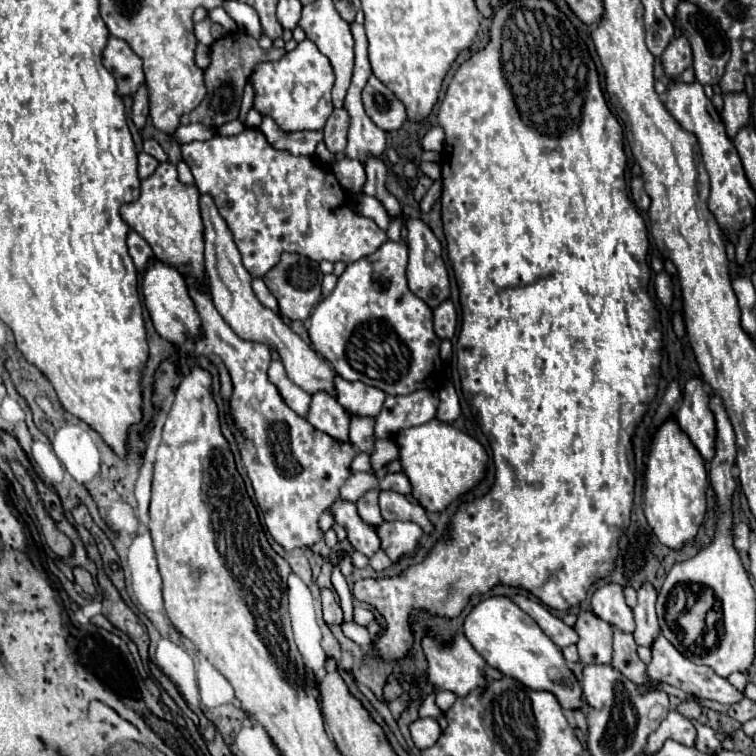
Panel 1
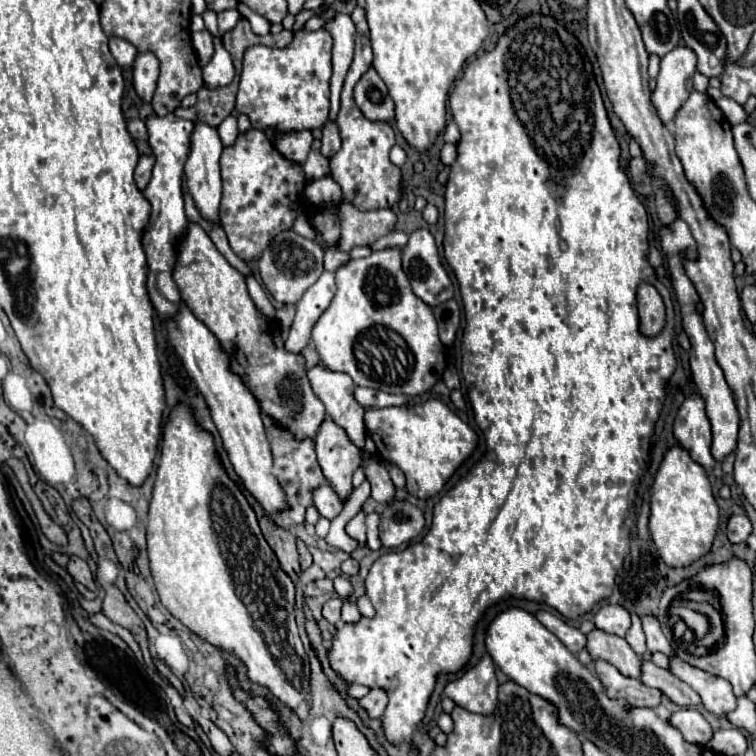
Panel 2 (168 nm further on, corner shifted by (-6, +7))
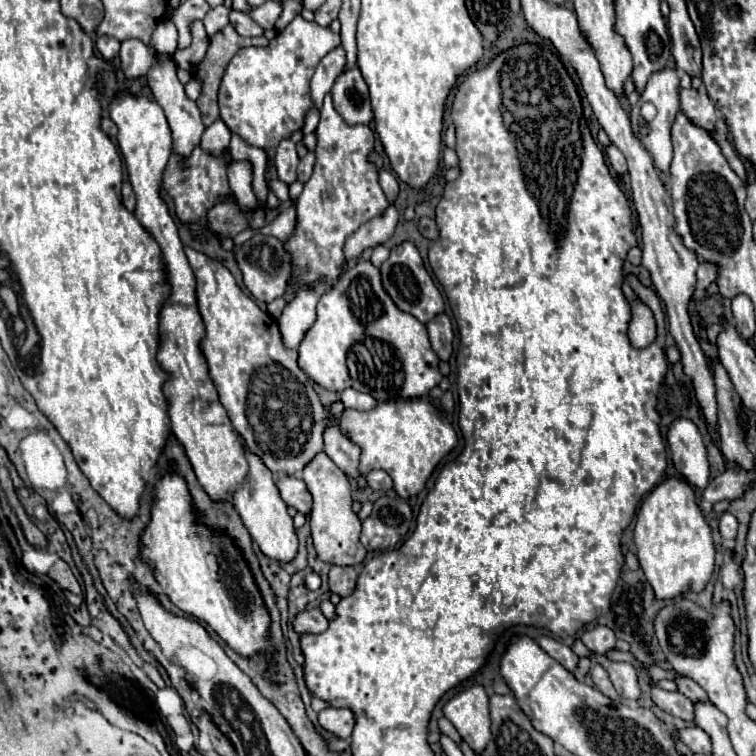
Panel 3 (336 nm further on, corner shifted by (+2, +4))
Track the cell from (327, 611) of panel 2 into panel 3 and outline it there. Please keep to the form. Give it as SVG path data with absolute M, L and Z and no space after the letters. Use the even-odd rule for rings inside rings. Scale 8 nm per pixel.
M320 607L302 611L294 621L294 631L300 635L302 633L322 633L326 629L328 629L328 619L322 615Z

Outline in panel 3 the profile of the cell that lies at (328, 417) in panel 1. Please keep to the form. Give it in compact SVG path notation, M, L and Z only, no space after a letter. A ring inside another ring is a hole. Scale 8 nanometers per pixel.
M322 451L304 467L302 479L314 497L314 507L310 513L310 529L318 557L332 565L360 565L366 557L366 549L360 543L362 525L356 513L352 511L348 477Z

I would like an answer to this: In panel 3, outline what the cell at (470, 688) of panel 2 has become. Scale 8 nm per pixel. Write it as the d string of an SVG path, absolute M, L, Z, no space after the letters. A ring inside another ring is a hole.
M472 685L456 693L446 705L444 715L452 721L458 733L468 741L474 753L482 753L490 741L488 695L482 685Z

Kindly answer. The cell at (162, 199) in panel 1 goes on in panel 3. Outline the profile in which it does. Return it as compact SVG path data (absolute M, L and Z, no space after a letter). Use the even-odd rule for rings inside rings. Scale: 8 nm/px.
M186 247L186 257L196 277L198 311L206 327L206 335L200 341L200 351L206 357L208 375L216 385L220 403L228 411L228 417L238 435L244 439L246 447L260 455L272 473L284 471L288 475L300 475L304 465L322 451L322 433L328 419L314 387L310 385L308 375L298 365L298 353L284 349L276 319L262 311L254 299L250 299L236 285L236 279L220 261L210 259L192 247Z

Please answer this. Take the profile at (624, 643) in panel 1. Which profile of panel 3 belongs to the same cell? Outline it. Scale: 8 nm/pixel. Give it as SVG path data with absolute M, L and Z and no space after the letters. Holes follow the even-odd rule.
M650 681L650 689L652 689L652 701L660 709L664 709L666 713L680 717L688 723L694 721L694 703L688 697L684 697L680 691L664 691L654 681Z

